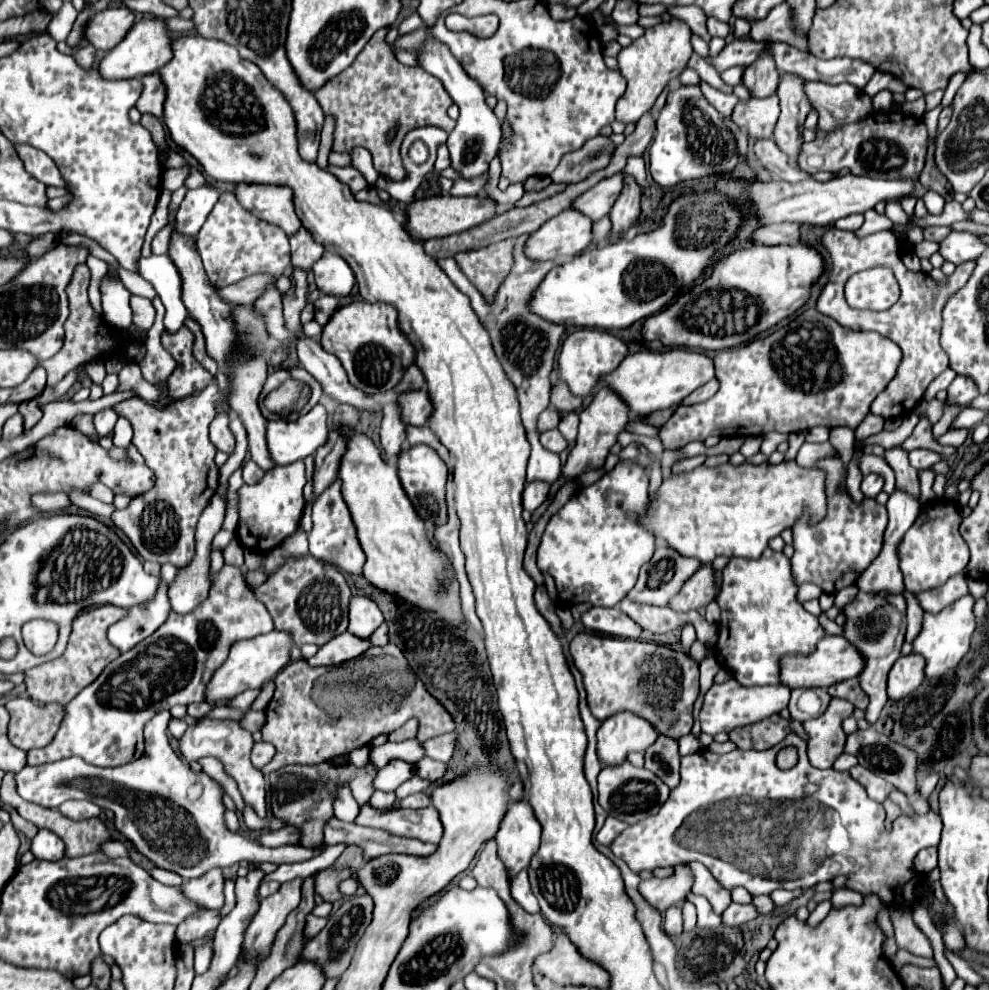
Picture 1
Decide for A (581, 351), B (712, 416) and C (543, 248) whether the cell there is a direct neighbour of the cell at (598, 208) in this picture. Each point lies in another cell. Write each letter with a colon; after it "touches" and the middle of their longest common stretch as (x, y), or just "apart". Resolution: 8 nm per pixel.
A: apart
B: apart
C: touches (583, 213)

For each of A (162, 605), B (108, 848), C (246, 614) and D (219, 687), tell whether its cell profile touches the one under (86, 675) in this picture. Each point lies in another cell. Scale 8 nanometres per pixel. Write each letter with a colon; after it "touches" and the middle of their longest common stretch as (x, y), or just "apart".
A: touches (110, 627)
B: apart
C: touches (93, 680)
D: apart

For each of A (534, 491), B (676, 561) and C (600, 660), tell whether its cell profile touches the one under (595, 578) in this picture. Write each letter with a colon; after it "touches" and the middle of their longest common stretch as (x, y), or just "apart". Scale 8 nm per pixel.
A: apart
B: touches (640, 569)
C: apart

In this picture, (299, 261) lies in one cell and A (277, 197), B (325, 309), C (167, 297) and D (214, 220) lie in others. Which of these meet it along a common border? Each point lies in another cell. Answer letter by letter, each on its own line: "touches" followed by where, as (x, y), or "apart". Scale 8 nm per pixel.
A: touches (295, 232)
B: apart
C: apart
D: touches (290, 253)

